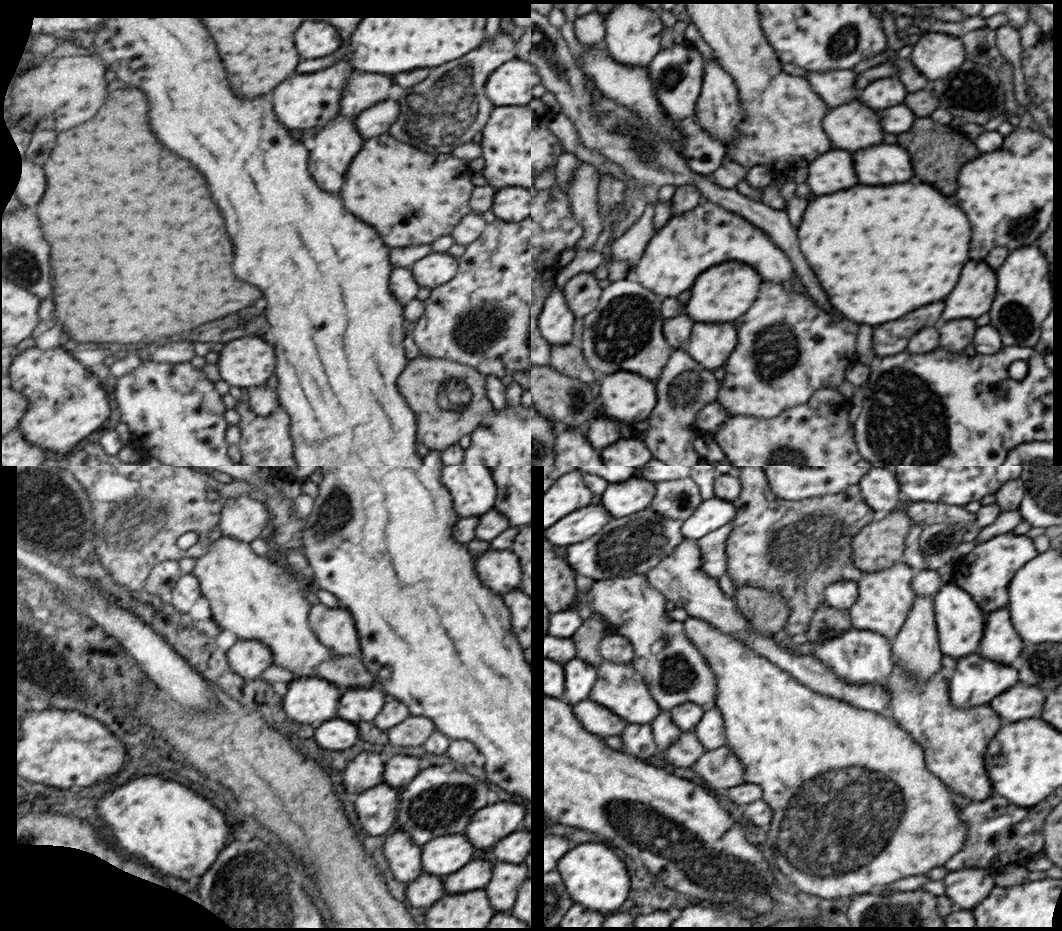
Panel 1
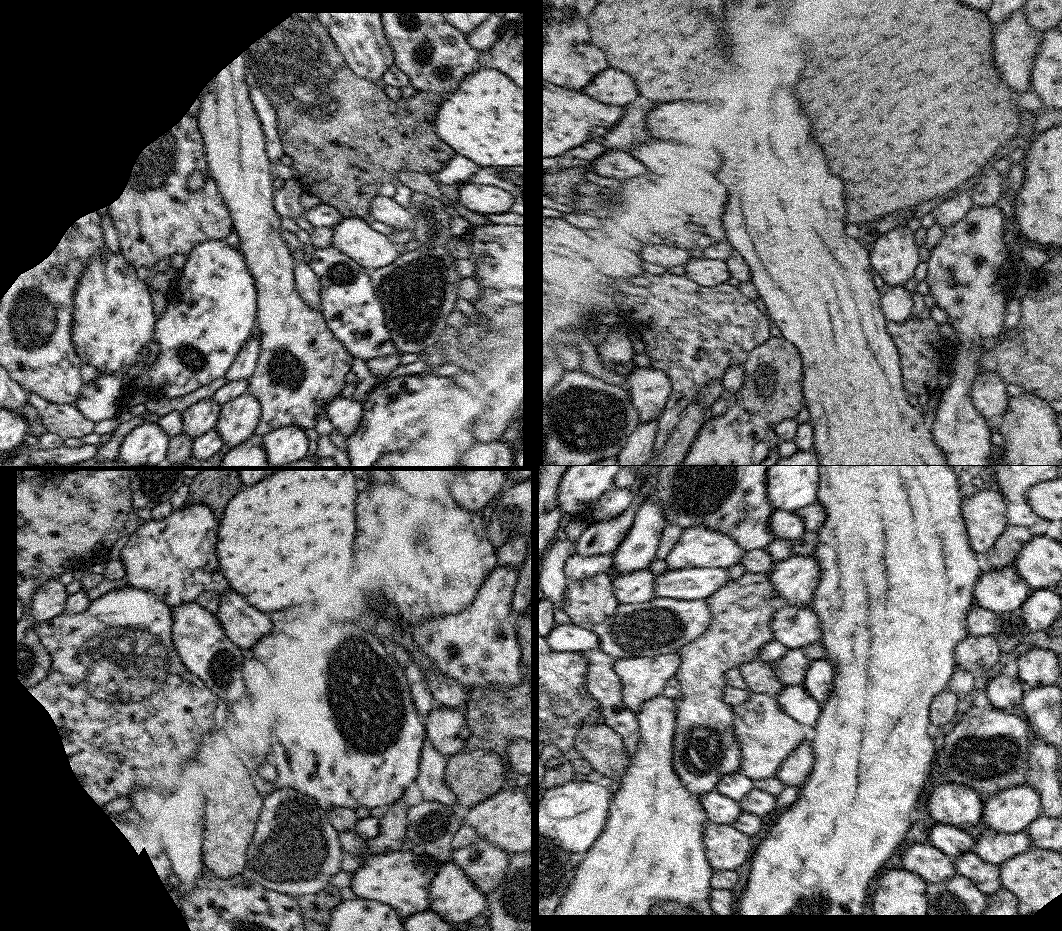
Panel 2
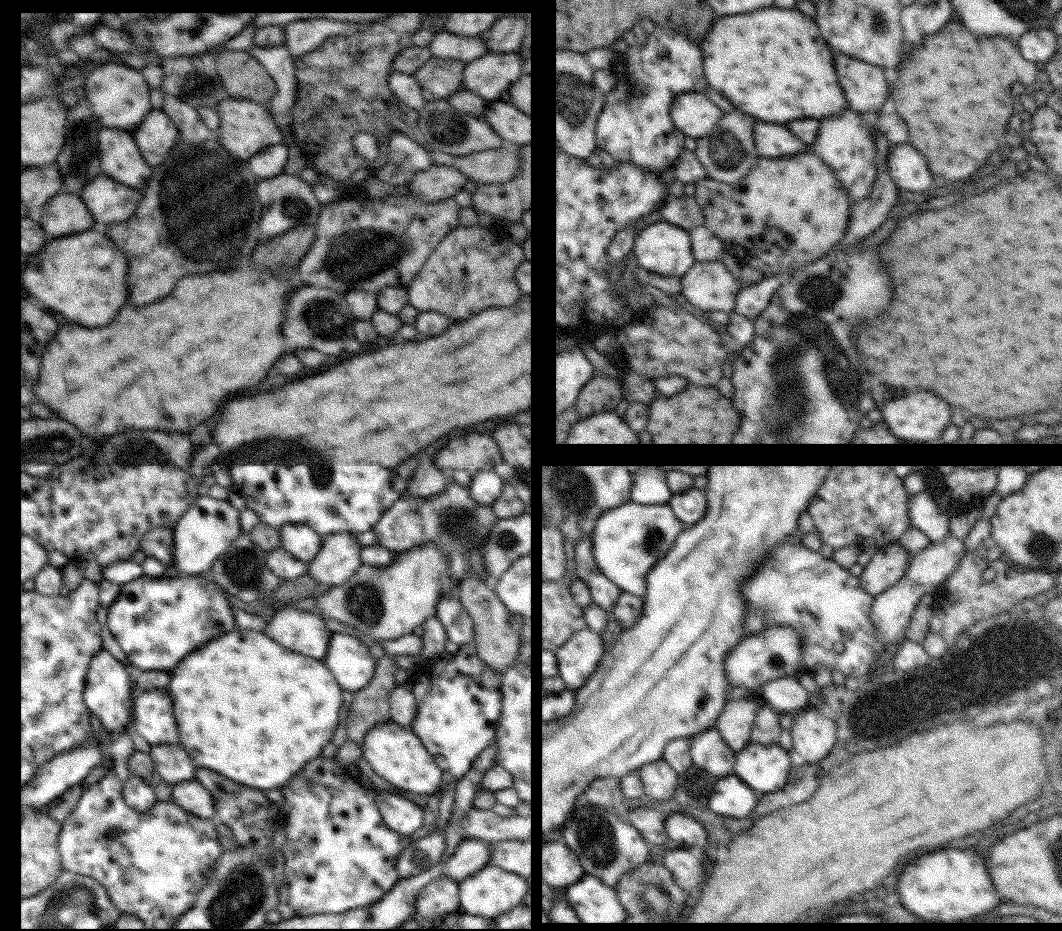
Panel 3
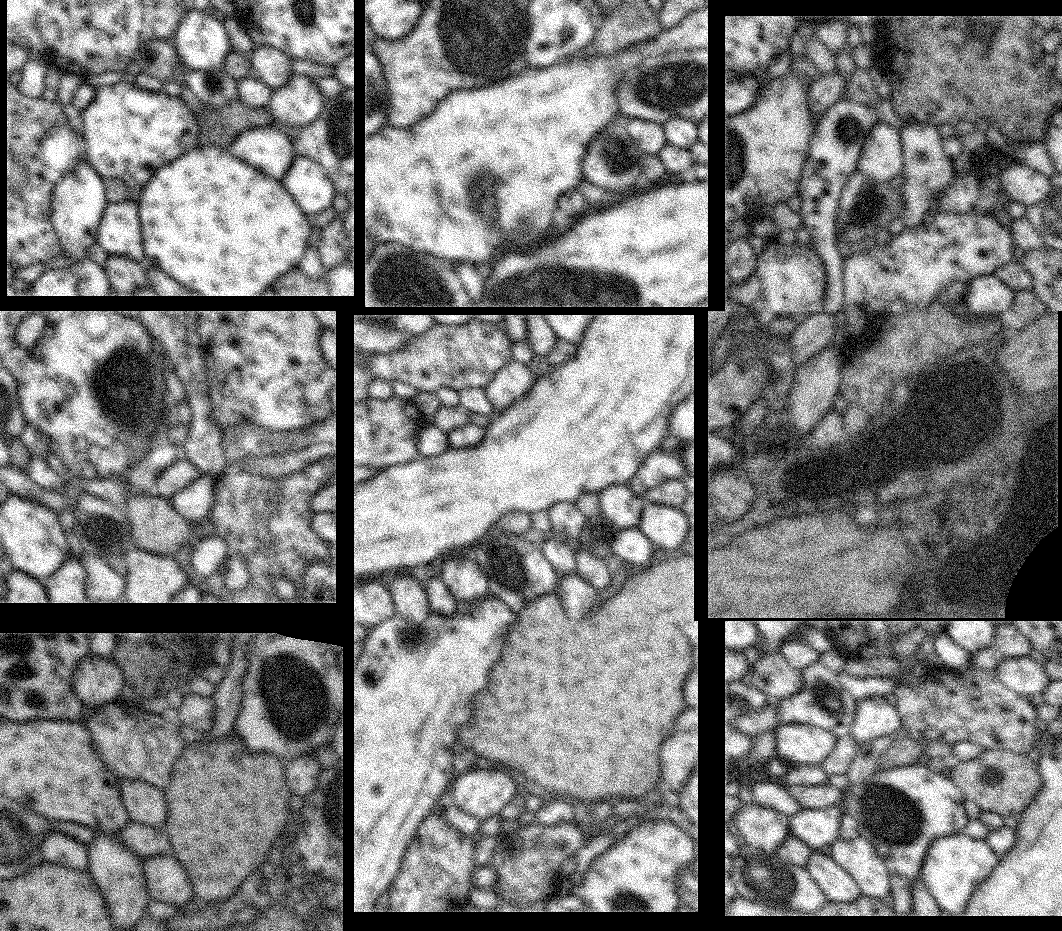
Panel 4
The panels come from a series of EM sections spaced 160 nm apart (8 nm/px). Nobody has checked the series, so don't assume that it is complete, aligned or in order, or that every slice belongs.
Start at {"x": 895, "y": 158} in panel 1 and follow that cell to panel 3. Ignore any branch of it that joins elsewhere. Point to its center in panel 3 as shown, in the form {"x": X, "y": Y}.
{"x": 304, "y": 633}

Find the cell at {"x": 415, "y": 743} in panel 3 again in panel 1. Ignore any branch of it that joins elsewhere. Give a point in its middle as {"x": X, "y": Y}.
{"x": 720, "y": 295}

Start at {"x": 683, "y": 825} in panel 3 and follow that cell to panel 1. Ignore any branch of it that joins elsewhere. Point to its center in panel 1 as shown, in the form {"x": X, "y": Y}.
{"x": 365, "y": 772}

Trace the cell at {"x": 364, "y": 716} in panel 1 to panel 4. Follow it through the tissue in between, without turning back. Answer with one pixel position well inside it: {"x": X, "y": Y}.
{"x": 622, "y": 508}

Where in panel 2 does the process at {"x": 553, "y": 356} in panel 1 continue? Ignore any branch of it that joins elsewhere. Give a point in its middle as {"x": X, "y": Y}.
{"x": 634, "y": 455}

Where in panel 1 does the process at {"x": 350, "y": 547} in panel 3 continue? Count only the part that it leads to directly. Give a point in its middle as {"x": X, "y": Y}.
{"x": 852, "y": 126}

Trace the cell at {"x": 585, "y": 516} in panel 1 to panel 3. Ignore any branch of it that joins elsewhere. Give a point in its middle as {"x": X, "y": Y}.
{"x": 513, "y": 126}

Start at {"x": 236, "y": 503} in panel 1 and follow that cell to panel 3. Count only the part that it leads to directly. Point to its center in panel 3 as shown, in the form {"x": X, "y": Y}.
{"x": 890, "y": 563}

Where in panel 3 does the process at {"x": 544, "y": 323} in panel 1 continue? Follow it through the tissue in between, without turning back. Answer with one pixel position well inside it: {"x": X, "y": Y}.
{"x": 566, "y": 372}

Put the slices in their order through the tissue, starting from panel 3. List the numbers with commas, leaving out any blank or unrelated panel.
3, 4, 2, 1

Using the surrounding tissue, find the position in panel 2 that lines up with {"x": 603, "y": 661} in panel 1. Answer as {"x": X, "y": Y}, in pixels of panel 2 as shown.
{"x": 763, "y": 702}

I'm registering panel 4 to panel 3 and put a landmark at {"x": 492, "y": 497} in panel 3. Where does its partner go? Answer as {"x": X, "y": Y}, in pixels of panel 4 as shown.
{"x": 846, "y": 75}

